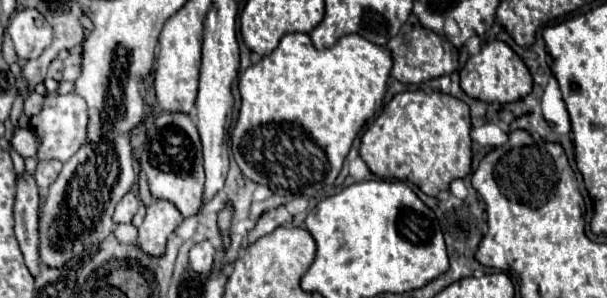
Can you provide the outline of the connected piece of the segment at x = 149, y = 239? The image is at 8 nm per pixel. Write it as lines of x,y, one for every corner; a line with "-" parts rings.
153,199
153,203
147,207
143,225
137,229
137,247
151,257
161,257
165,253
169,235
179,227
181,221
183,217
173,203

